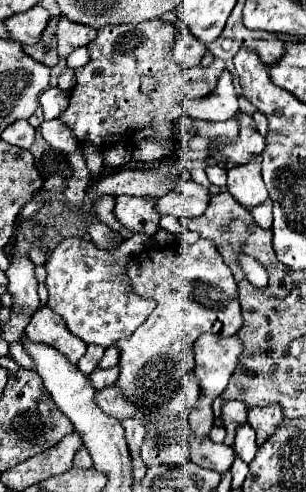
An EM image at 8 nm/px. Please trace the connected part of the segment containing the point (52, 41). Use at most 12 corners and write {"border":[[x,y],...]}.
{"border":[[51,16],[41,40],[23,46],[45,66],[57,66],[57,30],[61,16]]}

